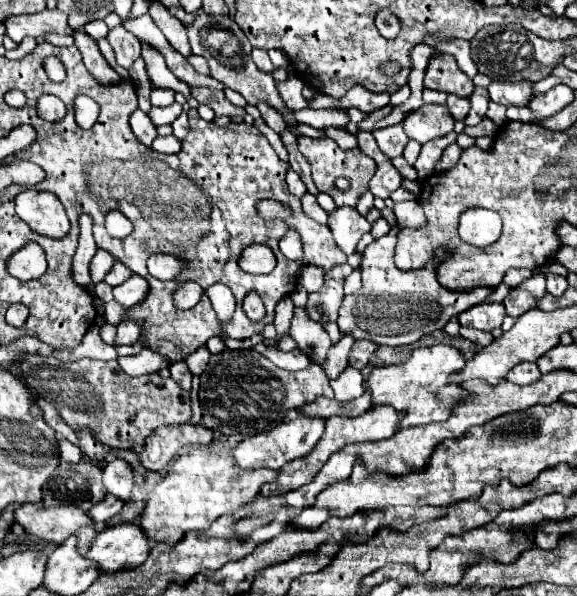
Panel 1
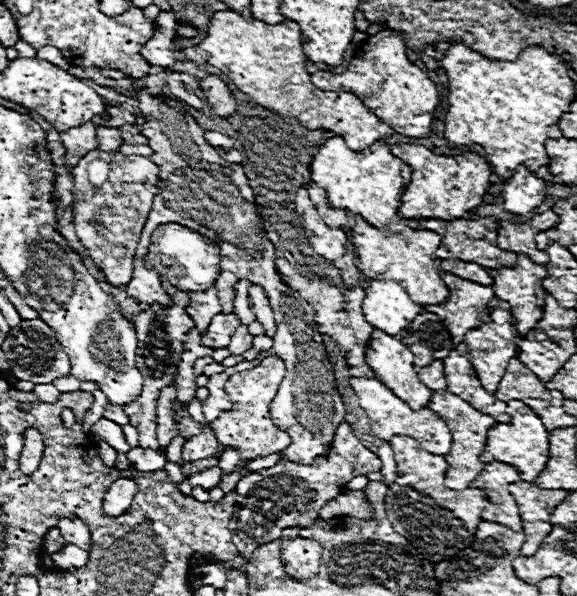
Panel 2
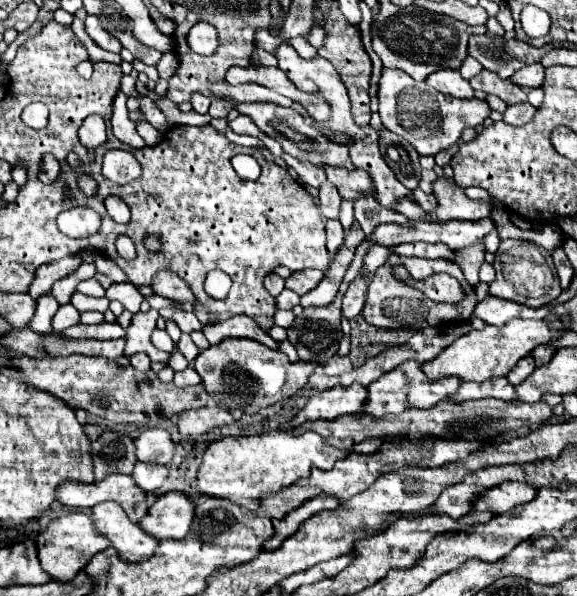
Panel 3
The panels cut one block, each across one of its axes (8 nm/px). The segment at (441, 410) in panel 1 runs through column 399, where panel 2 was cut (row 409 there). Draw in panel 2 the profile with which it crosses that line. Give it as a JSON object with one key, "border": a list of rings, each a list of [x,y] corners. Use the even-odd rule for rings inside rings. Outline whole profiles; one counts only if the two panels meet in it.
{"border":[[[350,378],[350,386],[354,388],[360,406],[366,410],[366,414],[372,422],[372,434],[376,434],[376,438],[390,440],[394,436],[412,436],[414,440],[418,440],[418,444],[426,452],[432,452],[436,456],[446,456],[450,452],[450,444],[452,444],[450,430],[436,412],[432,412],[428,408],[424,408],[420,412],[410,410],[406,406],[406,402],[402,402],[398,396],[394,396],[392,390],[388,390],[376,378]]]}

